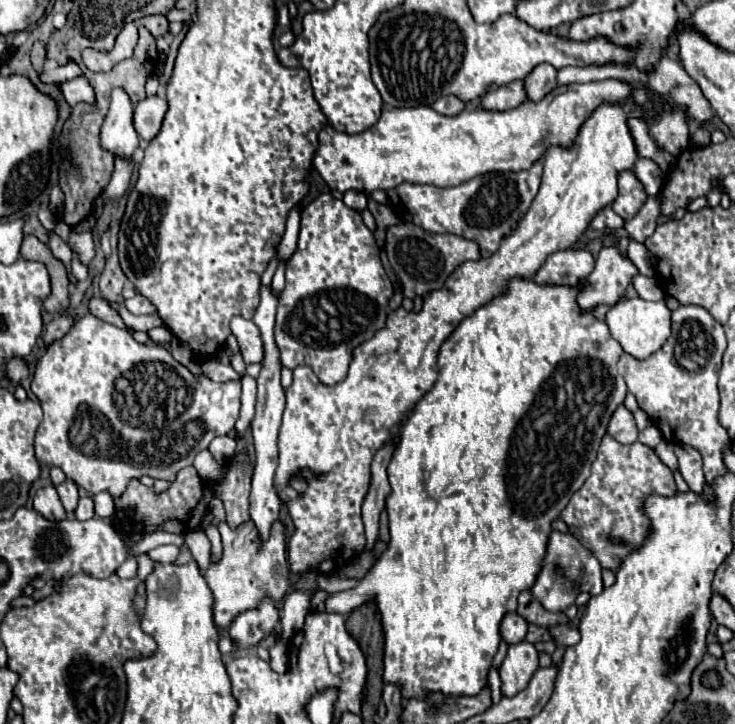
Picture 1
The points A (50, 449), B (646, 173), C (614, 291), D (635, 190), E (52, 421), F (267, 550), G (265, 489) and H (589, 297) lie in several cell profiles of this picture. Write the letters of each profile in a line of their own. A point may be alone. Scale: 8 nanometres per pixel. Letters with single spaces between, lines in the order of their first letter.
A E
B
C H
D
F
G

